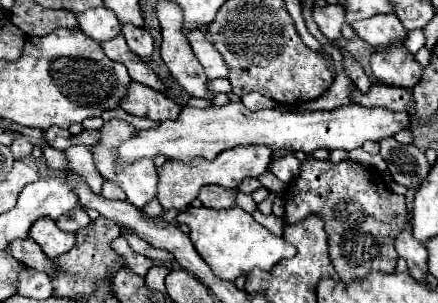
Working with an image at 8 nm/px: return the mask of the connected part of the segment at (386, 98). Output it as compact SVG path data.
M373 82L369 92L361 92L357 88L351 90L351 102L359 106L383 106L389 110L409 110L411 92L407 88L393 88L379 82Z

